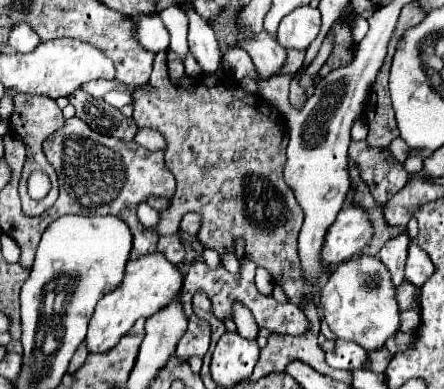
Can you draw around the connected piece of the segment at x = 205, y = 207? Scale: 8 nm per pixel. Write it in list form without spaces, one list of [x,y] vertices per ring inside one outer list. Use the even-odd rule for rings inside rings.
[[[173,51],[157,53],[155,65],[151,73],[151,93],[135,93],[133,95],[133,119],[139,127],[157,129],[163,133],[167,141],[165,149],[165,165],[177,179],[177,191],[169,201],[169,207],[159,211],[159,223],[151,227],[157,231],[159,237],[173,235],[179,229],[179,221],[187,211],[195,211],[201,215],[201,229],[199,241],[203,247],[217,251],[219,255],[227,251],[235,251],[235,239],[245,241],[245,257],[249,257],[257,267],[265,267],[273,281],[281,285],[289,297],[289,303],[299,303],[301,295],[305,293],[305,285],[301,281],[299,261],[295,265],[293,253],[297,253],[297,235],[303,225],[303,209],[297,205],[293,191],[285,185],[281,177],[281,165],[285,163],[285,123],[281,113],[271,105],[263,103],[265,99],[253,93],[247,93],[243,87],[237,85],[235,79],[229,79],[219,69],[215,77],[201,77],[195,83],[195,93],[187,93],[181,87],[183,63]]]

